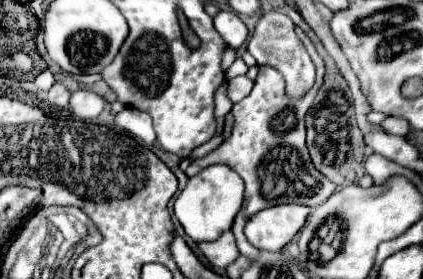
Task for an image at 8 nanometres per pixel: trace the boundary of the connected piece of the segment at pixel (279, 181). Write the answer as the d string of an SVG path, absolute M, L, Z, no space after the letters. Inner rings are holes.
M295 28L299 40L305 44L311 60L317 66L317 80L313 84L313 88L301 96L301 98L289 98L285 94L285 80L283 74L271 66L259 66L259 74L255 80L255 88L251 90L251 94L233 104L231 114L235 116L235 128L233 134L221 142L221 146L217 146L213 152L209 152L207 156L193 160L191 166L185 170L187 176L195 176L197 172L201 172L203 168L211 166L211 164L227 164L231 166L245 182L245 202L243 208L239 210L235 224L233 224L233 234L237 238L237 248L241 254L245 254L247 258L255 260L255 252L257 248L253 248L245 234L243 234L243 226L245 222L257 214L263 208L269 206L277 206L283 202L295 202L295 204L305 204L305 206L319 206L323 204L323 200L327 200L327 196L331 196L337 186L335 182L331 182L327 176L323 176L311 162L307 144L305 144L305 114L309 110L309 106L313 104L315 92L321 88L323 84L323 60L319 58L319 54L315 52L313 42L307 38L307 34L301 28Z

